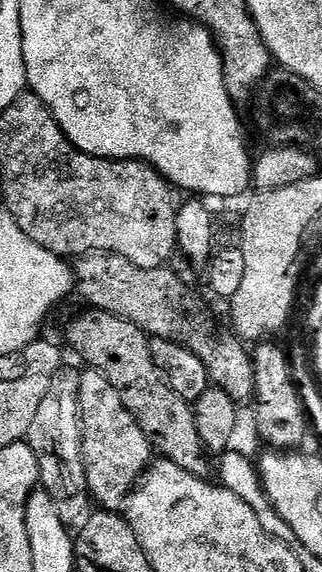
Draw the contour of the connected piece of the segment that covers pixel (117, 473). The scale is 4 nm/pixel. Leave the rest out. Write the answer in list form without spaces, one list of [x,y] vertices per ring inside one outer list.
[[[86,368],[80,375],[78,410],[82,418],[84,470],[93,503],[107,512],[121,513],[152,463],[150,439],[124,406],[116,386],[94,368]]]

